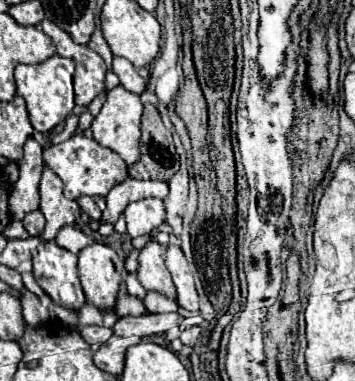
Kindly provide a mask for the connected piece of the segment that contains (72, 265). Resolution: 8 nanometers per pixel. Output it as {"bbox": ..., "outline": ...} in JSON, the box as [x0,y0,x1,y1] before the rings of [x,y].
{"bbox":[33,242,85,310],"outline":[[[45,242],[33,254],[33,276],[53,302],[79,310],[85,296],[77,276],[77,256],[55,242]]]}

